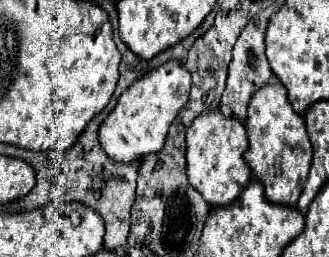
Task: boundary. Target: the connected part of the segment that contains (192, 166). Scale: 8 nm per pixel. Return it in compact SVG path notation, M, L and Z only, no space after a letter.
M219 109L205 111L187 129L187 177L209 205L233 203L251 181L251 169L243 159L247 145L245 125L235 117L223 115Z

